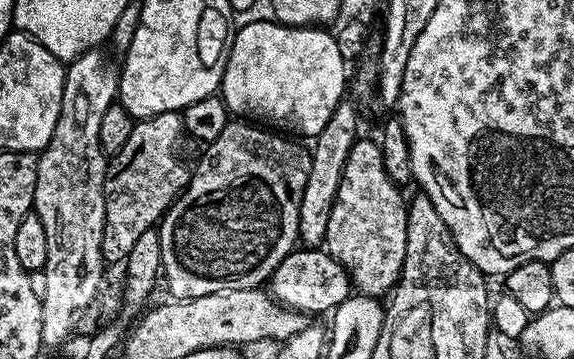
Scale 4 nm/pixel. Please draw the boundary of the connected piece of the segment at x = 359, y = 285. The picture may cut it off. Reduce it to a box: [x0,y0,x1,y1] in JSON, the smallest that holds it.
[323,138,409,296]

